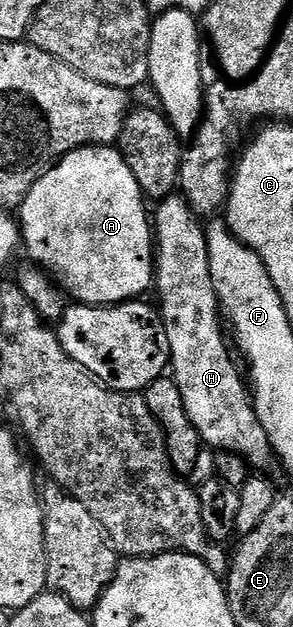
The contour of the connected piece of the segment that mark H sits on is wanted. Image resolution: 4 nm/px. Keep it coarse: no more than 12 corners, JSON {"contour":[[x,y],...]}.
{"contour":[[151,217],[171,376],[210,450],[275,461],[225,346],[206,226]]}

